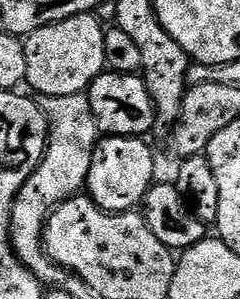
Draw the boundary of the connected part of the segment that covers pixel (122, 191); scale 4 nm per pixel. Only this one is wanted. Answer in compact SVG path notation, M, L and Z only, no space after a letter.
M104 136L95 146L85 193L106 213L129 213L138 210L151 186L156 184L155 153L145 142L143 137Z

